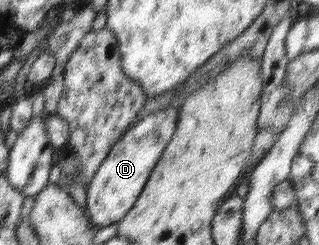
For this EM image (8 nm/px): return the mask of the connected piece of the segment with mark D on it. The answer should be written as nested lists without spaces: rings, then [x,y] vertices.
[[[169,107],[147,115],[134,127],[130,127],[110,148],[106,159],[100,164],[86,188],[87,215],[95,227],[101,228],[116,223],[132,209],[164,148],[175,134],[178,112],[179,107]]]

